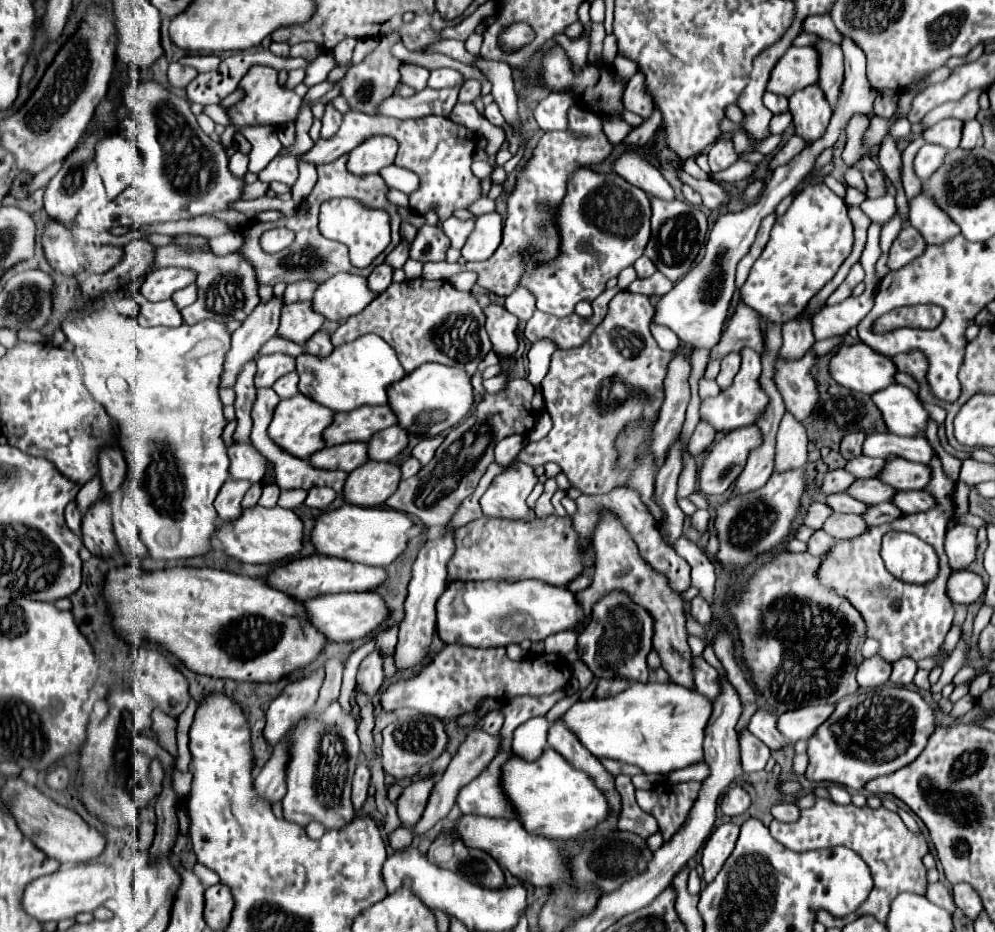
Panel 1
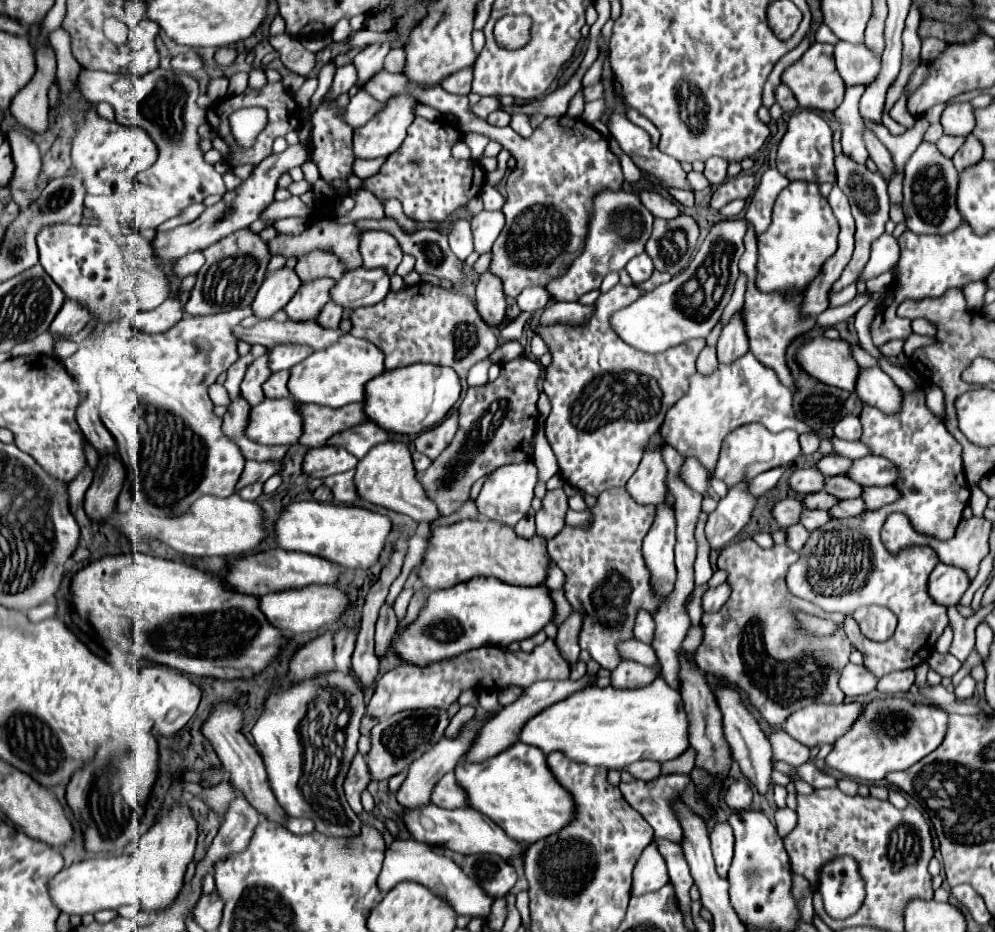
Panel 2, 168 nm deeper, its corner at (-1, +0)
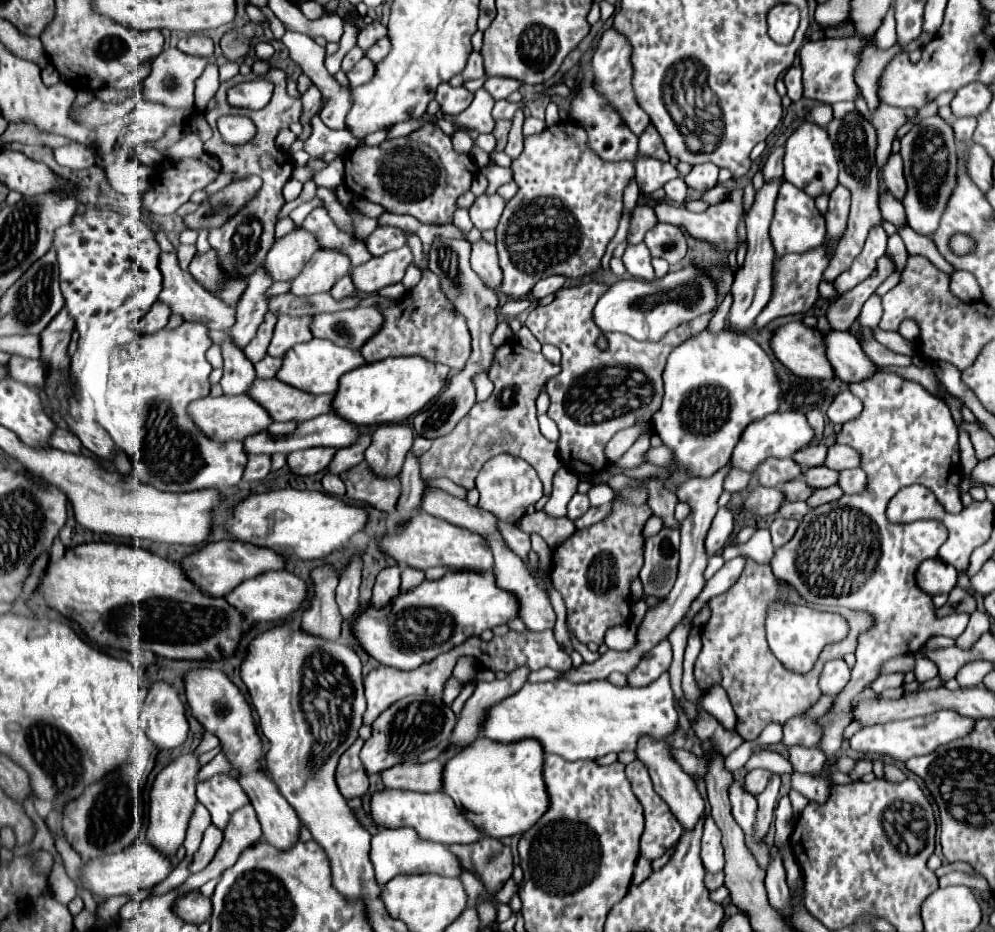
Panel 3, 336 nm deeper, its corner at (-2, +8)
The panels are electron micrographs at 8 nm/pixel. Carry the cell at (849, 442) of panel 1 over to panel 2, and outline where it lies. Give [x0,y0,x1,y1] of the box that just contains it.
[834,416,862,440]

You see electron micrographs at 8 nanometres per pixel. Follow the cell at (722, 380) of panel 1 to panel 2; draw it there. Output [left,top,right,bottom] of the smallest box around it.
[718,310,748,364]

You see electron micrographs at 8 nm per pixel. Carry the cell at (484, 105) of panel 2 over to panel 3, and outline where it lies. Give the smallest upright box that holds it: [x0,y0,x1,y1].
[483,78,519,100]

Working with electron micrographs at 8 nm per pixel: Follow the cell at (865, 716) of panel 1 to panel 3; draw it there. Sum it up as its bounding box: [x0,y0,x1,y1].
[849,710,973,762]

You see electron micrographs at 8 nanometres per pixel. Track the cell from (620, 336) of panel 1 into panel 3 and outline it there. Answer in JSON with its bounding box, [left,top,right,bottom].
[525,282,713,476]

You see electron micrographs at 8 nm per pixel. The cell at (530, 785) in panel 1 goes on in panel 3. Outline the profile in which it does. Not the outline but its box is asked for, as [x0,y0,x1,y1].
[443,738,549,838]

